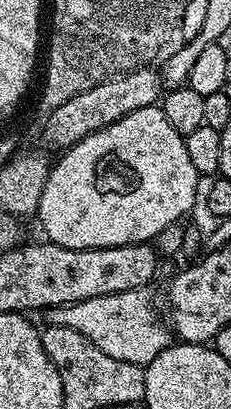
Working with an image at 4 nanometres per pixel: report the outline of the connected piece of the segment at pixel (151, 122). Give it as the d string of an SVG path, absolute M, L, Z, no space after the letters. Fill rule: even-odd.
M159 106L133 110L133 114L129 114L117 122L113 122L93 134L89 134L85 139L77 141L72 148L66 149L60 156L63 157L59 161L56 159L52 163L51 173L45 182L45 190L41 190L41 202L39 203L37 220L43 223L43 232L47 235L44 237L50 243L62 248L89 250L90 248L112 248L113 246L145 244L154 241L154 236L161 235L170 224L175 224L182 216L190 214L191 207L195 204L195 195L198 192L200 195L201 192L201 184L199 188L201 177L197 170L193 170L193 161L189 158L186 139L181 134L177 134L177 130L173 130L173 126L169 126L169 121L166 120L162 107Z

